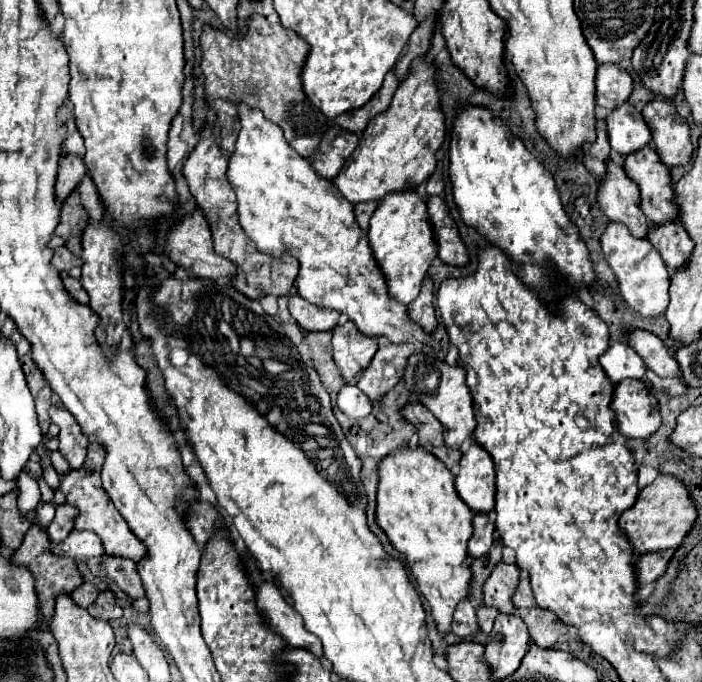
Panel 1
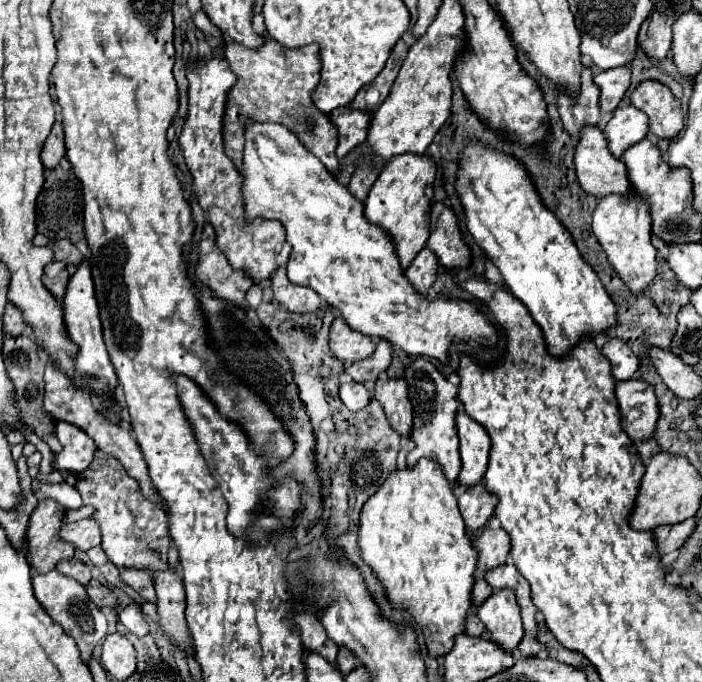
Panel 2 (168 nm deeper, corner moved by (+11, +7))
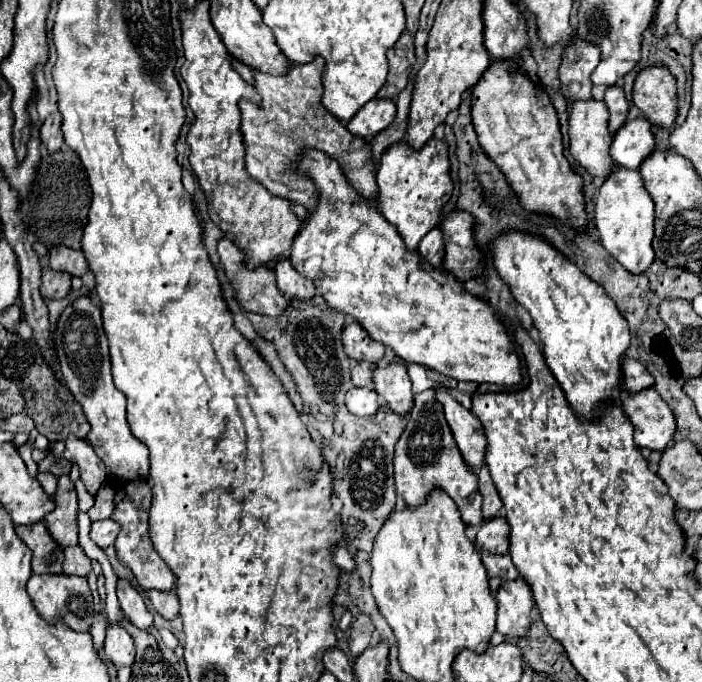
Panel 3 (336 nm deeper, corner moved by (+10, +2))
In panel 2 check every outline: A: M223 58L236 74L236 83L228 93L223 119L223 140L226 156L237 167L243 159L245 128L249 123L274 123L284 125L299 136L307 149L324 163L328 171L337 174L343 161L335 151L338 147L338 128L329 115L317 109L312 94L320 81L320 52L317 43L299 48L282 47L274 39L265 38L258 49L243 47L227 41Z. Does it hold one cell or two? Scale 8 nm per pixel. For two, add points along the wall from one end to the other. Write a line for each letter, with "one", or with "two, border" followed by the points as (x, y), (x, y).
A: one

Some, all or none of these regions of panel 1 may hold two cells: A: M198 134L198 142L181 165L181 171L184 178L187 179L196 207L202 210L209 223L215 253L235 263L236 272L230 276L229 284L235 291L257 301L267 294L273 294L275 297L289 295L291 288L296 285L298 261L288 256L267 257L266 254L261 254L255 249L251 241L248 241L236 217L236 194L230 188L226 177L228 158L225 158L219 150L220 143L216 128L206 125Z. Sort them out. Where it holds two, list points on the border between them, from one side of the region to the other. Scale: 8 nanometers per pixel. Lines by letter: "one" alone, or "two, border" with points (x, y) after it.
A: one

